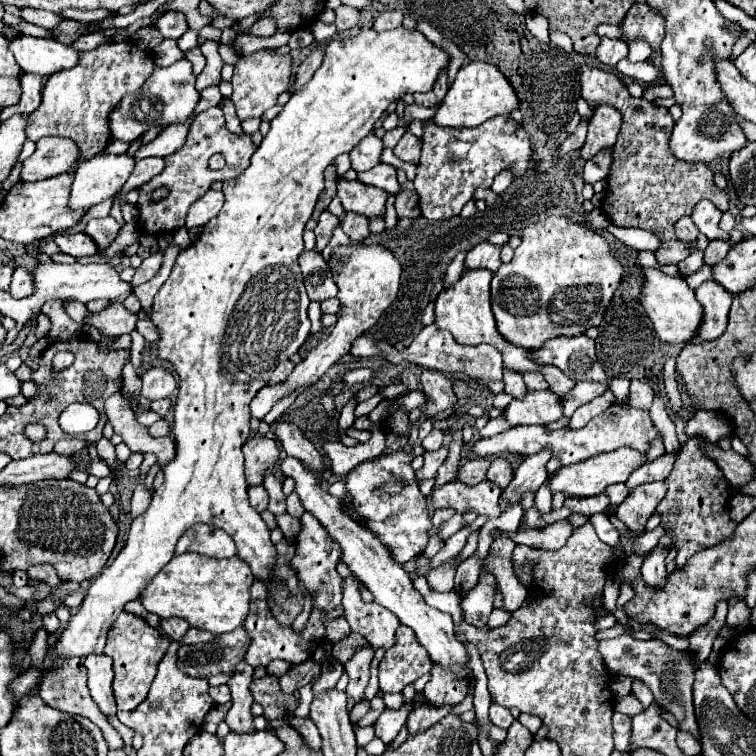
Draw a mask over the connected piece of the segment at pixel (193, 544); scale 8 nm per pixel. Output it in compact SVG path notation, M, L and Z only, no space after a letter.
M196 523L186 529L184 535L178 539L174 555L184 555L188 551L222 559L236 555L236 545L232 537L228 537L228 533L224 533L222 529L216 529L214 525L206 523Z

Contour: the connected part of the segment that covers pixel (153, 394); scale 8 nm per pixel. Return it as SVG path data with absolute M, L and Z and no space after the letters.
M152 367L144 371L142 375L142 397L156 401L172 395L172 391L178 387L174 375L164 367Z

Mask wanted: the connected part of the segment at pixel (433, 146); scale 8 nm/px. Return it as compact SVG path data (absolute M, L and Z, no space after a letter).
M492 117L478 127L464 127L464 129L440 127L432 119L426 119L426 121L422 121L422 127L424 127L424 135L420 139L422 141L422 157L418 163L414 187L420 197L422 215L426 219L448 219L448 217L458 215L460 209L464 207L464 203L472 197L474 189L478 189L478 187L490 189L494 177L502 169L514 167L516 177L524 175L528 161L530 161L530 155L532 155L532 147L530 147L530 139L528 139L526 131L512 117Z

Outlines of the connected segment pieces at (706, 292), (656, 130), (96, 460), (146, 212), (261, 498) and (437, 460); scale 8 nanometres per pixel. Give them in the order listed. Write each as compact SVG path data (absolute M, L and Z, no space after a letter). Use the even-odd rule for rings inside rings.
M710 279L710 281L704 281L696 289L696 299L704 307L706 317L704 317L704 325L700 327L700 333L698 333L696 341L692 341L692 343L710 341L710 339L720 337L724 333L724 329L726 329L728 311L730 311L734 295L728 293L720 283Z
M582 65L578 69L582 97L588 105L614 105L622 113L622 132L619 133L614 153L616 161L608 177L606 199L602 201L602 211L618 227L640 227L660 233L662 247L656 253L658 263L678 265L692 253L690 243L682 243L674 237L674 223L680 217L692 213L696 201L710 199L722 211L728 209L726 193L716 187L714 173L702 163L686 163L670 153L668 137L674 125L666 107L654 107L646 99L636 99L626 91L626 85L610 71L598 69L594 65Z
M96 442L89 446L88 451L90 456L90 469L88 469L88 473L96 475L96 477L110 477L110 479L114 479L114 475L110 473L110 467L98 457Z
M210 107L202 113L198 113L190 125L190 133L188 133L184 147L180 151L168 155L164 159L166 161L164 171L140 187L140 201L138 201L140 217L138 217L138 221L140 221L142 231L156 235L160 231L174 231L174 229L184 227L186 213L188 213L188 207L192 205L192 201L198 201L210 189L210 185L214 181L228 181L232 177L238 177L250 165L250 157L254 151L256 151L256 147L250 143L248 135L236 137L226 129L224 113L220 107ZM214 153L222 153L226 157L226 167L222 171L210 171L210 167L208 167L208 159ZM160 187L168 189L168 197L154 201L152 193Z
M258 485L258 487L248 487L248 495L250 495L250 505L252 505L258 513L264 513L264 511L268 509L270 497L268 497L268 491L266 491L262 485Z
M440 447L438 451L426 451L424 453L424 465L420 471L416 471L416 479L434 479L438 473L438 467L446 461L446 447Z

